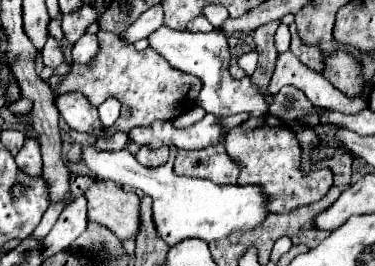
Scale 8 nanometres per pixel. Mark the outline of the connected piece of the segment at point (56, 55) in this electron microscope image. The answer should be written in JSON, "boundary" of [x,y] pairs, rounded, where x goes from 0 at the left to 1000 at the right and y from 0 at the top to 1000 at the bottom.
{"boundary":[[[133,128],[112,188],[112,226],[120,248],[141,259],[179,237],[163,177]]]}

